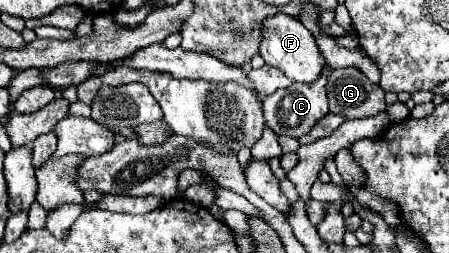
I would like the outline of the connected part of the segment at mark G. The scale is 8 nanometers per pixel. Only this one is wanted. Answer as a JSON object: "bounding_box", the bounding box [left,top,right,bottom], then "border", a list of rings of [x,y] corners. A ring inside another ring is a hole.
{"bounding_box":[326,69,386,119],"border":[[[358,69],[330,71],[328,81],[326,81],[326,93],[328,93],[328,101],[330,101],[330,113],[342,115],[344,119],[368,117],[368,115],[376,115],[376,113],[386,109],[384,91],[378,85],[370,83]]]}

